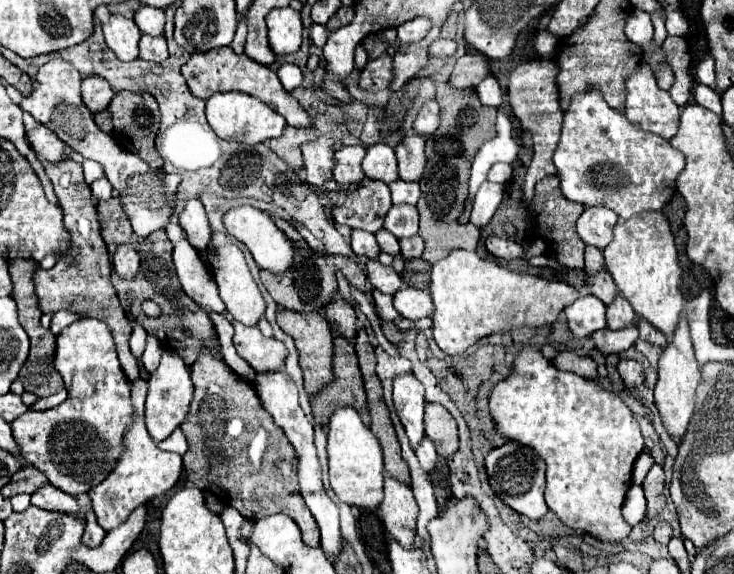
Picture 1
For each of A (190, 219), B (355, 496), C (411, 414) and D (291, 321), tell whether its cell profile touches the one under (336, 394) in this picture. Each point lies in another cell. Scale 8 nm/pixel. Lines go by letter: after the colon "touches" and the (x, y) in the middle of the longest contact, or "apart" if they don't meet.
A: apart
B: touches (350, 407)
C: apart
D: touches (332, 369)

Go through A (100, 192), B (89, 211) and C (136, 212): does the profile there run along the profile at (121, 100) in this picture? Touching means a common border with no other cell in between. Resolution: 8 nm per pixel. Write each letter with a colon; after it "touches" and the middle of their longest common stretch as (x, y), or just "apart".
A: apart
B: apart
C: touches (133, 153)

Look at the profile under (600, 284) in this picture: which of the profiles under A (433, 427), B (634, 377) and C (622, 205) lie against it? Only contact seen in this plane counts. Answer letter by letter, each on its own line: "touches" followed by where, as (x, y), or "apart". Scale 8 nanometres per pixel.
A: apart
B: apart
C: apart

